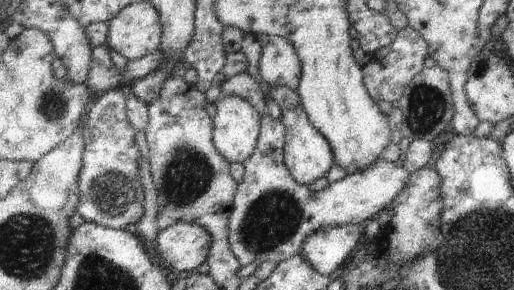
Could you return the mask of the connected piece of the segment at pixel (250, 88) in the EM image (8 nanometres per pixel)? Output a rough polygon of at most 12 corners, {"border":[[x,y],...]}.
{"border":[[247,71],[226,78],[214,104],[241,97],[269,113],[261,85]]}

